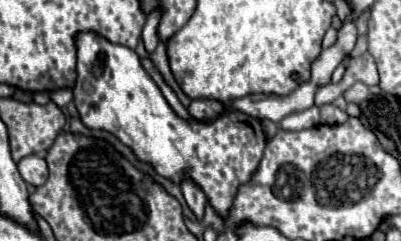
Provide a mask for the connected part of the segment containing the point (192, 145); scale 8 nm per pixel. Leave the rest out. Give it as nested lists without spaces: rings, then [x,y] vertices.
[[[93,31],[77,33],[75,47],[77,47],[77,81],[73,87],[73,95],[75,95],[73,101],[79,109],[83,123],[89,129],[105,129],[113,133],[125,145],[129,145],[141,161],[151,163],[159,175],[169,177],[175,183],[181,183],[181,177],[193,177],[193,181],[197,181],[197,185],[205,189],[205,195],[211,201],[211,205],[217,209],[217,213],[225,217],[225,213],[229,213],[233,205],[237,187],[249,181],[249,177],[253,175],[253,169],[257,169],[257,161],[261,161],[261,153],[267,145],[261,123],[253,117],[245,117],[243,113],[221,113],[211,123],[205,123],[205,121],[187,123],[173,113],[163,93],[155,85],[155,81],[143,69],[141,59],[137,57],[133,49],[111,43],[109,39]]]

